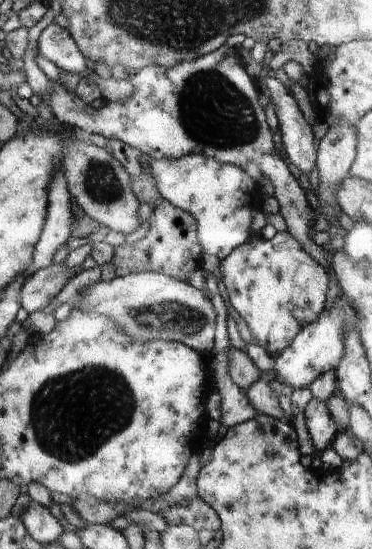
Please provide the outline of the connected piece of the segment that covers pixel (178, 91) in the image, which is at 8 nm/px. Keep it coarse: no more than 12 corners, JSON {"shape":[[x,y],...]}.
{"shape":[[225,43],[132,73],[93,131],[150,158],[255,161],[288,232],[309,203],[259,91]]}

